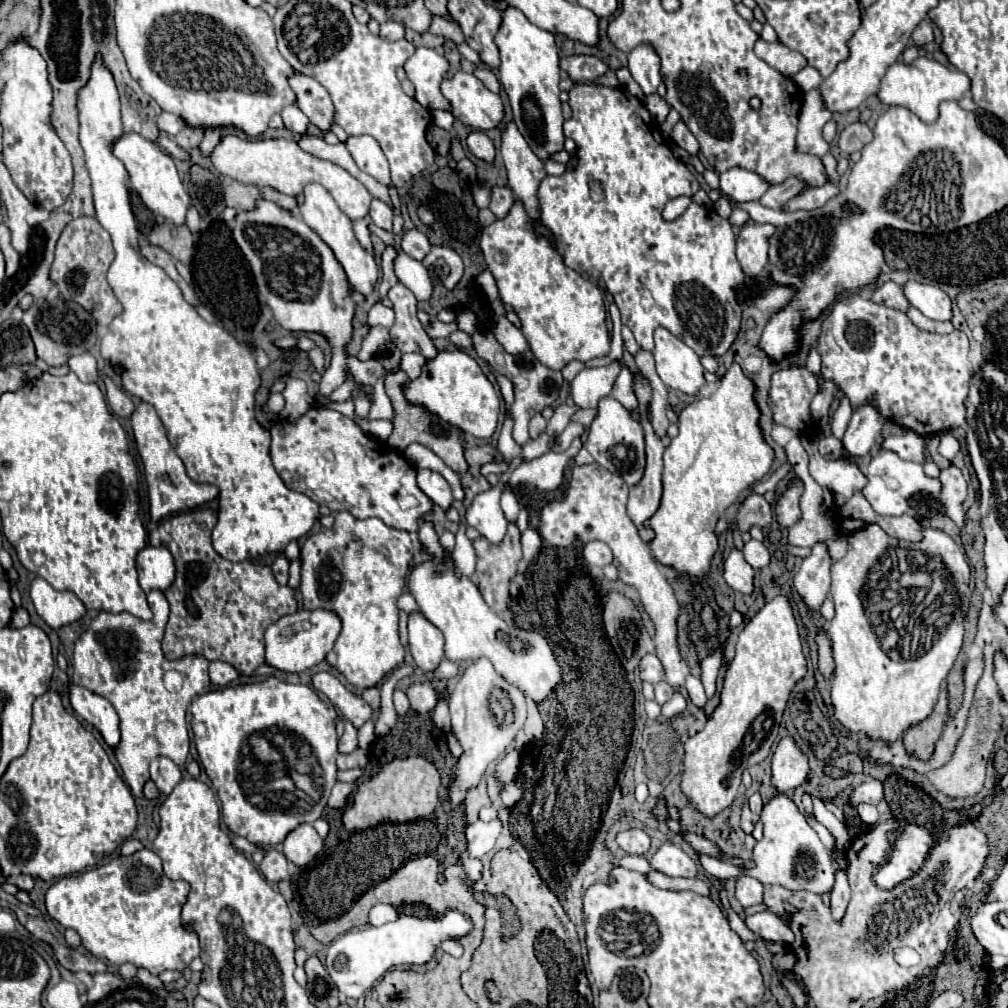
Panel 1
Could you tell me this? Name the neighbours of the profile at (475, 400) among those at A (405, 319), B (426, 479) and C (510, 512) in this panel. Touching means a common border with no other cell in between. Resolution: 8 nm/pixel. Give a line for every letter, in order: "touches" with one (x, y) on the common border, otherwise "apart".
A: touches (433, 356)
B: apart
C: apart

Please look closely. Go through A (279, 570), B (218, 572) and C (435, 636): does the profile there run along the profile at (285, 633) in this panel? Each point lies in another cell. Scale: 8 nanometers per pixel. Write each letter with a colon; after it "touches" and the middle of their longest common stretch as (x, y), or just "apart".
A: apart
B: touches (266, 629)
C: apart

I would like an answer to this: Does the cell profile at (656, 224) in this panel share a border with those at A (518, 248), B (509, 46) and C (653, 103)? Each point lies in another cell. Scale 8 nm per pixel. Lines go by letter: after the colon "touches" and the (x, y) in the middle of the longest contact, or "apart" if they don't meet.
A: touches (562, 257)
B: touches (562, 129)
C: touches (650, 113)

